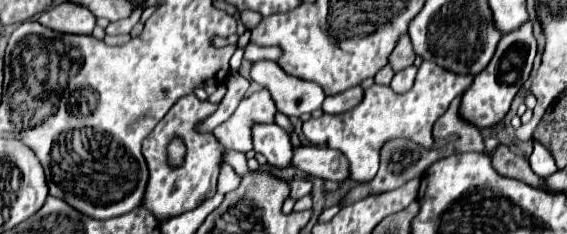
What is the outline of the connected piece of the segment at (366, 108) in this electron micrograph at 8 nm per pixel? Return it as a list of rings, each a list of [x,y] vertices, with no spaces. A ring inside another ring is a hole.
[[[423,62],[419,66],[415,86],[409,92],[397,94],[390,86],[373,84],[365,90],[363,100],[355,108],[341,114],[323,114],[319,118],[303,122],[303,134],[311,144],[327,144],[329,148],[341,150],[349,160],[349,178],[355,182],[369,182],[375,178],[379,170],[383,144],[395,138],[413,140],[421,146],[431,144],[431,128],[434,123],[447,110],[451,100],[455,96],[461,96],[471,86],[473,78],[475,76],[471,74],[459,76],[451,70],[439,68],[433,62]]]

